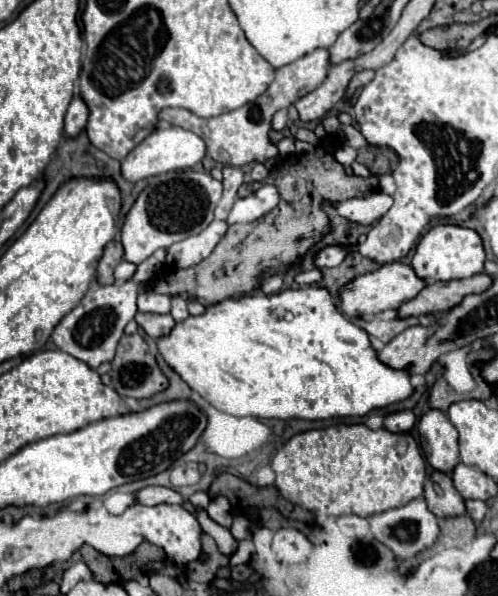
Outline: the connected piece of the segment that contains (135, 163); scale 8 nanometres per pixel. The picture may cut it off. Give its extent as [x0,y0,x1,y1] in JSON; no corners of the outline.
[121,127,205,183]

